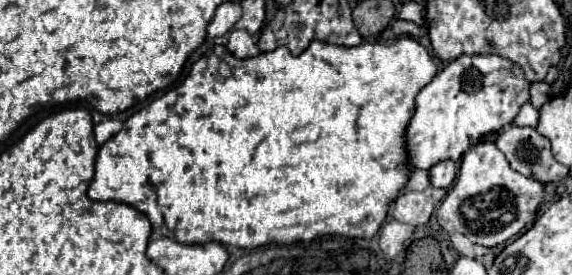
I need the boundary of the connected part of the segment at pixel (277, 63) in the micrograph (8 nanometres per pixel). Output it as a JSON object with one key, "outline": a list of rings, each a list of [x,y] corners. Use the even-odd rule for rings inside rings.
{"outline":[[[413,37],[395,39],[391,45],[383,45],[383,43],[377,43],[377,41],[363,41],[363,43],[357,45],[357,47],[341,47],[341,45],[325,43],[325,41],[313,41],[301,55],[291,55],[287,47],[277,47],[275,51],[259,53],[257,57],[249,57],[249,59],[237,59],[237,57],[233,57],[233,55],[227,51],[227,47],[213,47],[207,55],[203,55],[197,63],[193,63],[193,67],[191,67],[187,79],[185,79],[181,85],[177,85],[175,89],[169,89],[169,91],[163,93],[159,99],[155,99],[153,103],[149,103],[145,109],[141,109],[141,111],[137,111],[135,115],[131,115],[131,117],[123,123],[123,129],[99,147],[99,155],[97,155],[97,159],[95,159],[95,175],[93,175],[93,181],[91,181],[91,185],[89,185],[87,195],[89,195],[93,201],[121,201],[121,203],[127,203],[127,205],[135,207],[137,211],[141,211],[143,215],[149,217],[149,221],[151,221],[151,225],[153,225],[153,231],[155,231],[157,235],[171,237],[171,239],[175,239],[175,241],[179,241],[179,243],[187,243],[187,245],[191,245],[191,243],[219,241],[219,243],[223,243],[223,245],[235,245],[235,247],[243,247],[243,249],[257,249],[257,247],[263,247],[263,245],[269,245],[269,243],[289,245],[289,243],[297,243],[297,241],[313,241],[313,239],[325,237],[325,235],[371,239],[371,237],[379,231],[381,223],[383,223],[385,217],[387,217],[387,211],[389,211],[391,203],[393,203],[393,201],[399,197],[399,193],[407,187],[407,181],[409,181],[409,177],[411,177],[411,173],[413,173],[413,167],[411,167],[411,163],[409,163],[409,151],[407,151],[407,139],[405,139],[407,135],[405,135],[405,133],[407,133],[407,125],[409,125],[409,121],[411,121],[411,117],[413,117],[413,111],[415,111],[415,95],[417,95],[427,83],[431,83],[431,79],[433,79],[435,75],[437,75],[437,63],[435,63],[435,59],[429,55],[427,47],[423,47],[423,45],[421,45],[417,39],[413,39]],[[221,59],[225,59],[225,63],[233,69],[233,77],[223,79],[223,77],[219,75],[217,67],[219,67],[219,63],[221,63]]]}

